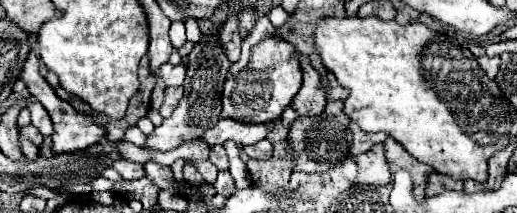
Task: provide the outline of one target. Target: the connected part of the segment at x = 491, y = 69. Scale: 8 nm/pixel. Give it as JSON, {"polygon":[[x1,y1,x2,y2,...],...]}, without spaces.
{"polygon":[[482,55,482,57,478,57,478,65,480,65,480,69,482,69,490,79,494,79,496,73,498,73,500,57,488,57,488,55]]}

